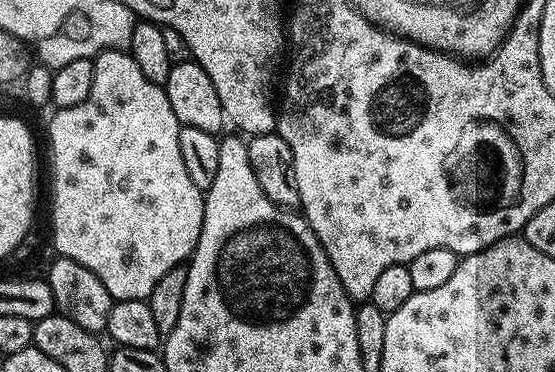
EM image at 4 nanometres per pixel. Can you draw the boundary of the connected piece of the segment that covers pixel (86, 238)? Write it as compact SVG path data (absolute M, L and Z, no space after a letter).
M103 50L96 58L93 59L93 71L95 72L95 80L91 80L91 92L87 96L87 100L83 100L83 104L79 104L75 108L67 108L66 110L57 110L54 118L49 122L49 150L53 153L53 246L57 249L56 253L62 258L70 258L79 264L83 264L83 268L87 268L99 276L99 280L103 280L103 288L107 288L107 292L114 300L122 302L123 300L147 300L151 296L151 292L155 288L155 284L159 284L159 280L163 280L163 276L167 276L167 272L171 272L179 265L188 263L193 256L193 249L197 247L197 241L201 235L203 228L203 216L205 215L205 194L195 184L195 180L191 180L191 176L187 176L187 168L183 164L183 155L179 152L179 132L181 131L181 123L177 121L175 112L171 108L171 100L167 100L164 85L152 83L139 70L139 65L135 62L129 52L123 50Z

